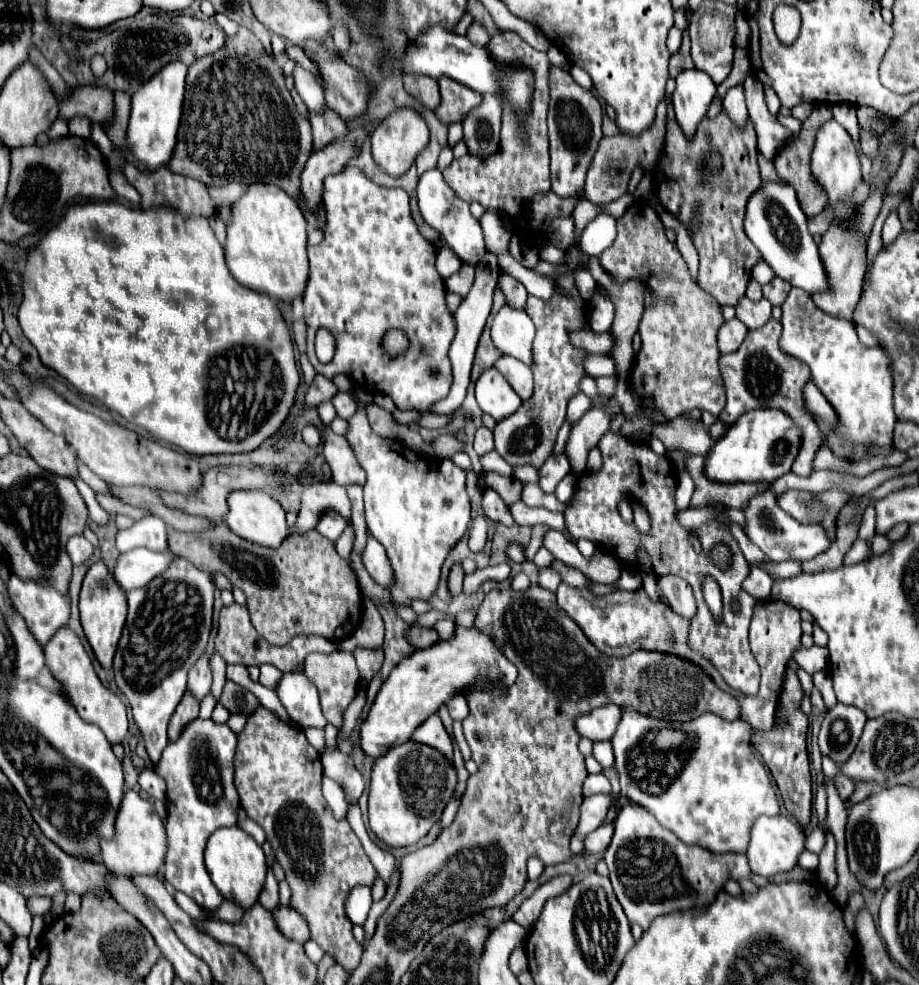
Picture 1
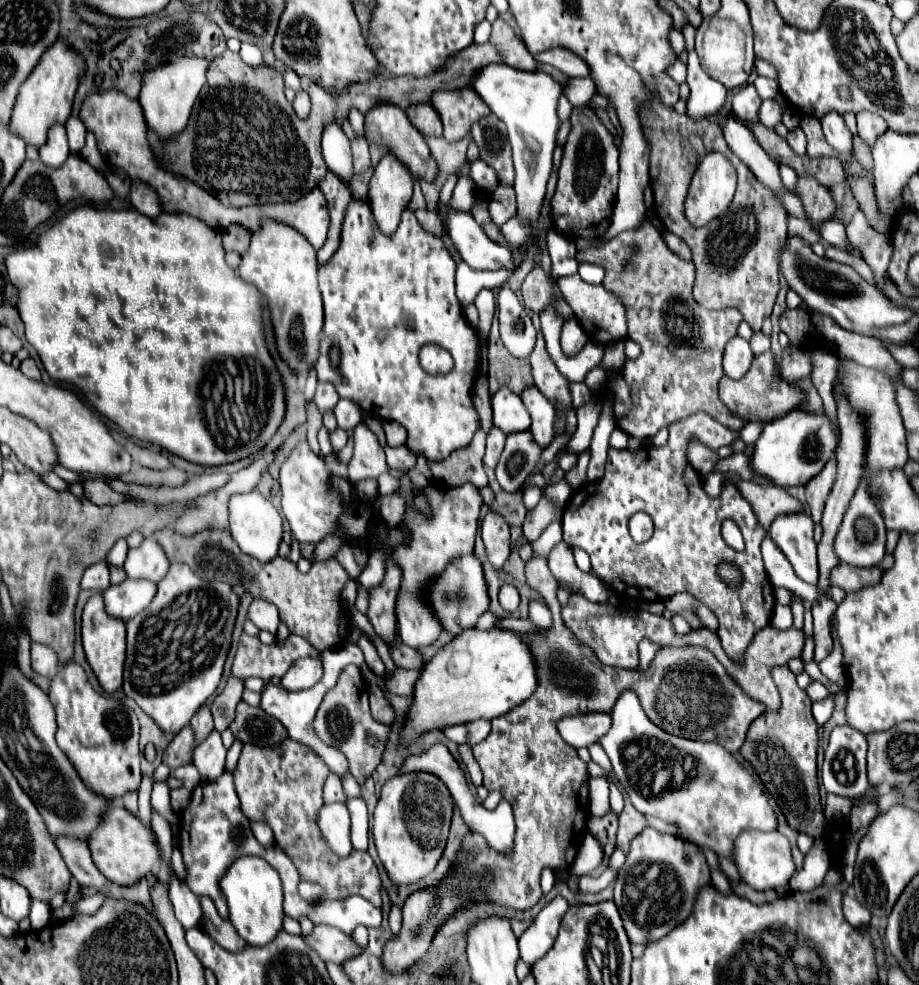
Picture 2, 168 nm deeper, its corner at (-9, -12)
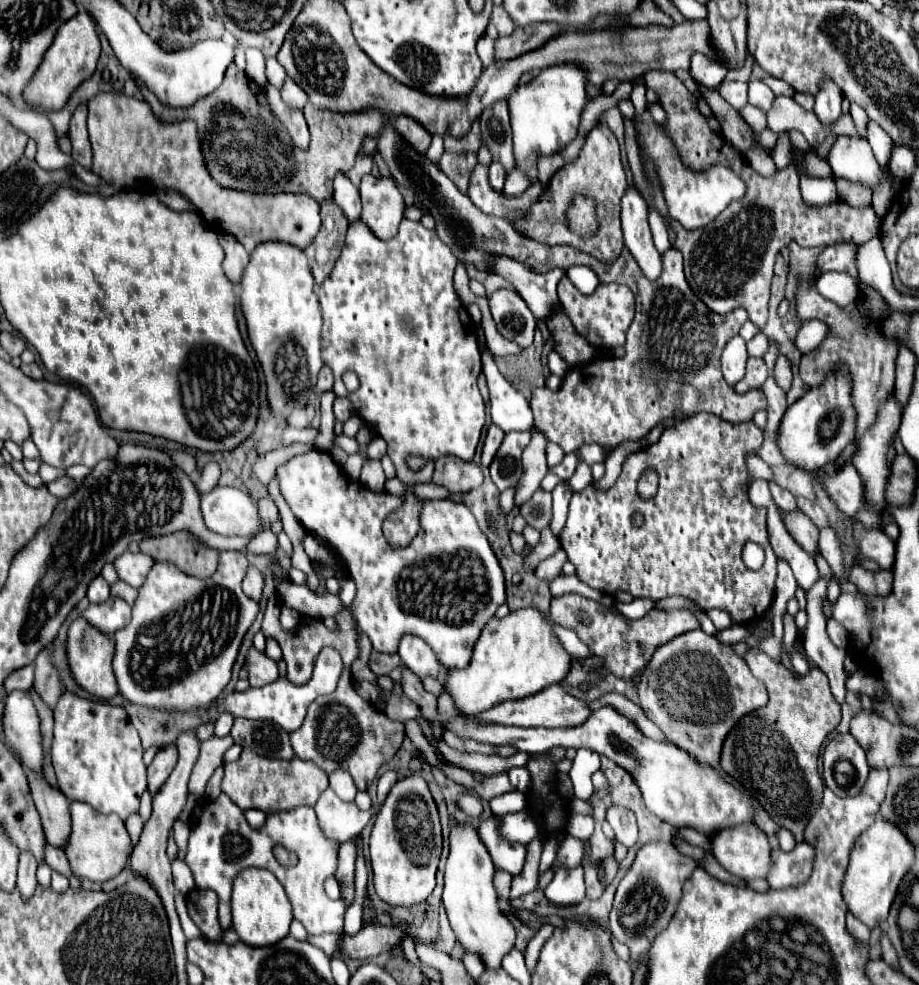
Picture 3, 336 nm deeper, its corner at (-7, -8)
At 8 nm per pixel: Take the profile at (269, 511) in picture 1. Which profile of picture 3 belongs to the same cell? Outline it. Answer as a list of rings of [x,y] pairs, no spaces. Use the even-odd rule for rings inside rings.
[[[216,486],[212,492],[202,494],[202,516],[206,526],[222,536],[256,536],[262,530],[260,514],[258,514],[258,504],[256,500],[250,498],[248,492],[242,492],[238,488],[222,488]]]

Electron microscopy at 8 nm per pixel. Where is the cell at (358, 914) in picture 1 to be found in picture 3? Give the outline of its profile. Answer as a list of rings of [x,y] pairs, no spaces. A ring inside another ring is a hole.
[[[220,794],[216,800],[208,800],[206,804],[202,804],[200,816],[190,830],[188,852],[184,860],[194,874],[196,888],[202,890],[210,888],[218,894],[220,900],[218,916],[220,916],[220,926],[224,930],[228,930],[232,924],[230,892],[232,892],[234,876],[242,868],[258,866],[274,872],[276,878],[282,882],[290,898],[294,918],[304,924],[308,934],[326,934],[326,932],[340,934],[348,906],[344,904],[344,900],[330,900],[324,892],[324,880],[332,876],[338,868],[338,848],[340,844],[324,834],[314,808],[310,806],[300,806],[292,812],[270,814],[266,824],[260,830],[254,830],[246,822],[244,812],[226,794]],[[276,846],[296,852],[300,856],[298,864],[282,866],[274,856]]]

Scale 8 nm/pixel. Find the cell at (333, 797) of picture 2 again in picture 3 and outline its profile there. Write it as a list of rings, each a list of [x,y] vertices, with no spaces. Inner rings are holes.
[[[332,788],[322,792],[314,810],[318,814],[318,820],[322,822],[322,828],[326,830],[326,836],[338,840],[340,844],[350,840],[352,836],[358,836],[368,820],[375,815],[372,809],[362,812],[354,802],[340,800]]]

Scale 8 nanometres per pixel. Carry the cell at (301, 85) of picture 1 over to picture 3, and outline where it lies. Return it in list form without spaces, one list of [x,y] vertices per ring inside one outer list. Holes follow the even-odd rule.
[[[338,172],[334,178],[334,200],[344,210],[348,222],[354,222],[360,218],[362,200],[358,196],[358,188],[352,184],[346,172]]]

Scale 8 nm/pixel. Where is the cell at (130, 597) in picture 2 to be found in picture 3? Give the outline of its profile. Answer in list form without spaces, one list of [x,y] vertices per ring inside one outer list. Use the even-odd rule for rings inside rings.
[[[110,596],[102,604],[90,604],[82,616],[90,620],[90,624],[94,624],[98,630],[112,636],[118,628],[124,628],[130,622],[132,608],[124,598]]]

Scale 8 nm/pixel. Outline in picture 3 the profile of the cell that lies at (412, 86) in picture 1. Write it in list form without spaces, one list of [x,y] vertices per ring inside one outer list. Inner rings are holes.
[[[400,114],[394,122],[394,126],[398,128],[398,132],[402,132],[402,136],[406,136],[406,140],[410,140],[410,144],[414,144],[414,148],[418,148],[418,152],[426,154],[430,142],[432,142],[432,134],[414,118]]]

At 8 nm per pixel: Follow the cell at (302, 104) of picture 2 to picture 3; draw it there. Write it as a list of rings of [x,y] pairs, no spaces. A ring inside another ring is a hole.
[[[266,86],[266,94],[268,94],[268,102],[274,108],[274,112],[278,114],[278,118],[286,124],[286,130],[290,132],[294,144],[298,144],[300,148],[304,148],[310,142],[310,134],[308,134],[308,126],[304,120],[304,114],[300,110],[290,110],[282,98],[280,92],[272,86]]]

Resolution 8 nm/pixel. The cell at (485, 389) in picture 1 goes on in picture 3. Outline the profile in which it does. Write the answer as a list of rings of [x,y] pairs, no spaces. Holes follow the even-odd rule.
[[[488,348],[481,349],[482,372],[490,388],[490,416],[504,432],[530,430],[532,410],[526,398],[498,372],[498,367]]]

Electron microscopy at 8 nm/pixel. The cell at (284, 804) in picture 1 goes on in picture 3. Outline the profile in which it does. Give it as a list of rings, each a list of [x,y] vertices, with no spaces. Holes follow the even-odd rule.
[[[242,748],[242,754],[236,762],[224,764],[224,780],[222,780],[222,792],[230,796],[238,808],[248,810],[256,808],[264,814],[276,814],[276,812],[288,812],[302,804],[316,804],[318,796],[328,788],[328,774],[318,768],[310,760],[300,760],[294,756],[292,760],[274,760],[258,756],[250,748]]]

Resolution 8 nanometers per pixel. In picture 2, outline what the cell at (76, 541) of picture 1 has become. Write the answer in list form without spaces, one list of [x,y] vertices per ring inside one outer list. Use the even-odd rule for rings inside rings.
[[[96,562],[84,570],[80,588],[90,592],[104,592],[110,586],[110,574],[106,562]]]

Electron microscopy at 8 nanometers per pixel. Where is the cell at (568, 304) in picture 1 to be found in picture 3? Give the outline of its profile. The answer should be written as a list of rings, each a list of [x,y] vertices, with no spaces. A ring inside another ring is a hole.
[[[510,432],[504,436],[498,456],[490,464],[490,476],[500,492],[516,486],[522,476],[522,450],[528,444],[528,432]]]

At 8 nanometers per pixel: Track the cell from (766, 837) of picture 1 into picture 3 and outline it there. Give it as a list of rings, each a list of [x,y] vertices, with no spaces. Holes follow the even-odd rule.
[[[756,824],[726,828],[712,840],[714,858],[742,880],[766,878],[772,868],[772,846]]]

